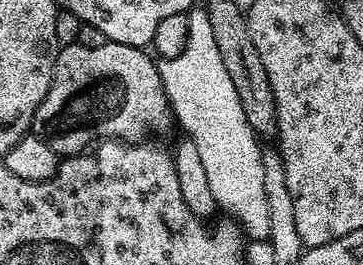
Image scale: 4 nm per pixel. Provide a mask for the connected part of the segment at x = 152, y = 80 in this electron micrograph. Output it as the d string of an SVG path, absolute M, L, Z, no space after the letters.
M106 41L103 47L64 46L57 55L51 87L33 116L32 132L58 155L72 155L86 152L102 139L140 141L174 128L173 109L165 94L158 62L145 53L148 52L144 48L114 41Z

